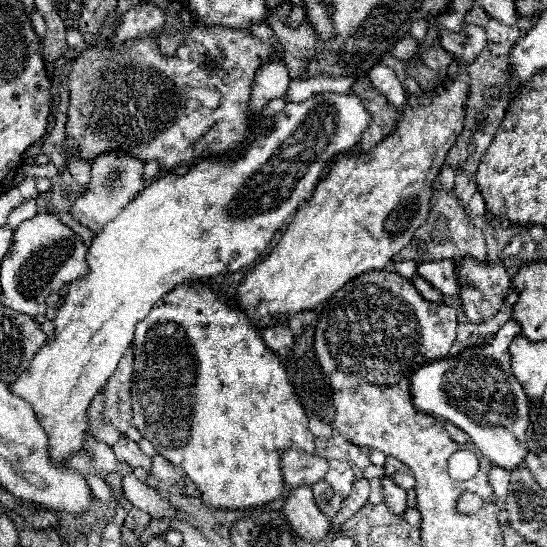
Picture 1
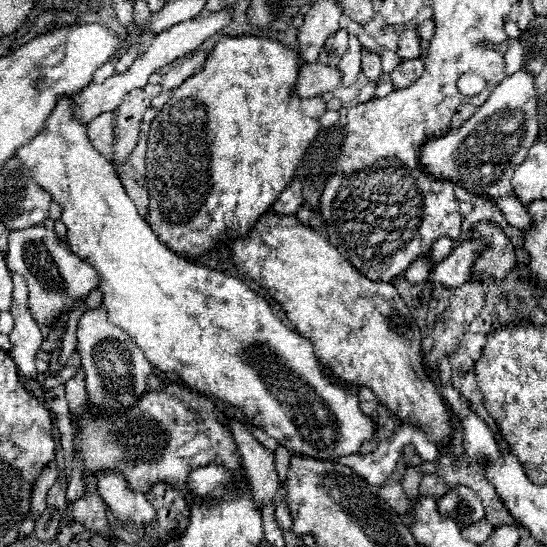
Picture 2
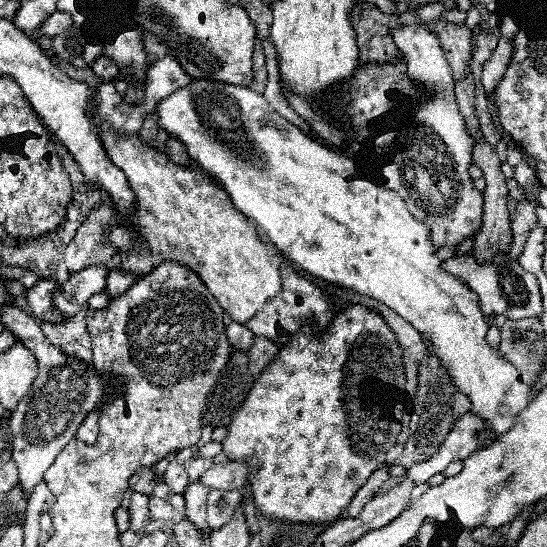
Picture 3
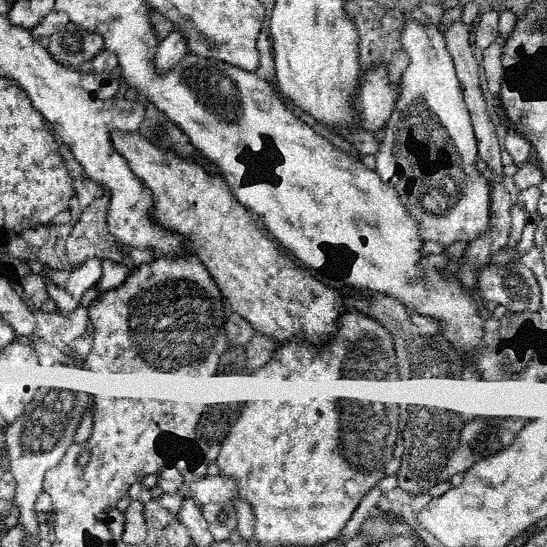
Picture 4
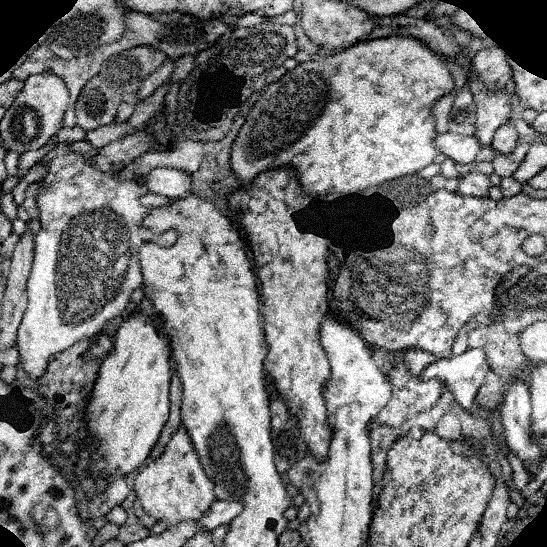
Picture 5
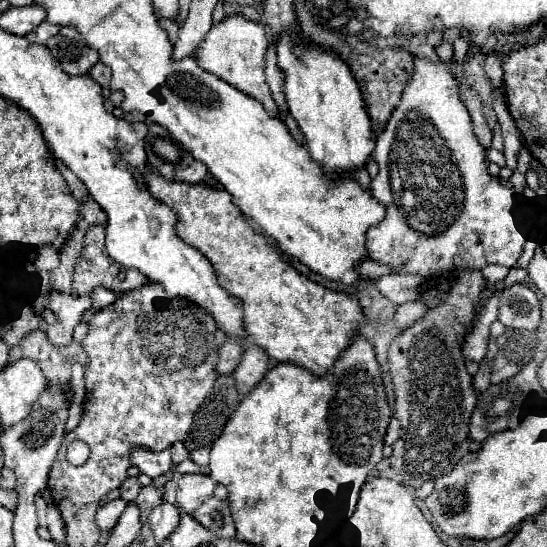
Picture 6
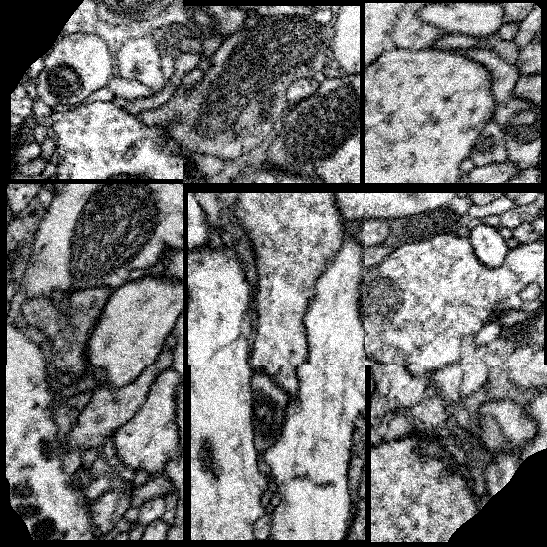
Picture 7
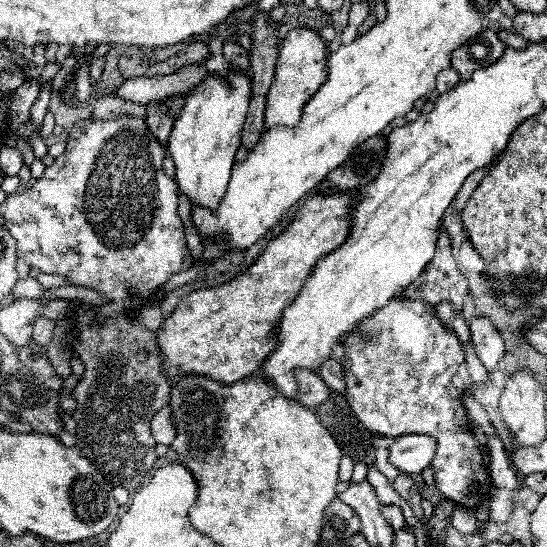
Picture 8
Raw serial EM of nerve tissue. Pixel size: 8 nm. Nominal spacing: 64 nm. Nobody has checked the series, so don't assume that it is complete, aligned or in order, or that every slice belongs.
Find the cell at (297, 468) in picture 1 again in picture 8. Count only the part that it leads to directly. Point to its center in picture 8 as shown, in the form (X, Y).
(360, 497)

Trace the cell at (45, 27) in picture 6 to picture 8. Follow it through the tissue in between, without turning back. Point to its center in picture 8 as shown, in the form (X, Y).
(510, 39)

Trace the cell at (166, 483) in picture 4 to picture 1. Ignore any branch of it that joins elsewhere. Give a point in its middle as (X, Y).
(359, 492)

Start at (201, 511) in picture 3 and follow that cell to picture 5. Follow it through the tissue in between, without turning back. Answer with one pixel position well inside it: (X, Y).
(493, 108)

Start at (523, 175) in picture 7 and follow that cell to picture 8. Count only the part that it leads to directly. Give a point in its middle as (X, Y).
(392, 515)

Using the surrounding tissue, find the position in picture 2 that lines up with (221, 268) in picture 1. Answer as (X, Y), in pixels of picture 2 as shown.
(220, 282)

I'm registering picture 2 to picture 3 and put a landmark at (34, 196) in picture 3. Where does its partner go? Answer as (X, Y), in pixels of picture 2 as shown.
(511, 360)

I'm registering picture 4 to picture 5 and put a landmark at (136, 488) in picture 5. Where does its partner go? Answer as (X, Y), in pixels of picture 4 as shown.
(261, 4)

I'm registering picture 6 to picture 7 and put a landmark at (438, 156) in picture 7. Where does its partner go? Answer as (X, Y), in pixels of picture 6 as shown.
(242, 477)

